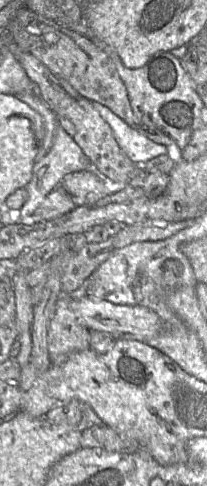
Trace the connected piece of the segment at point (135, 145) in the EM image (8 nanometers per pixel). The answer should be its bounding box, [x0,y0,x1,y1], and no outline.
[92,101,168,165]

